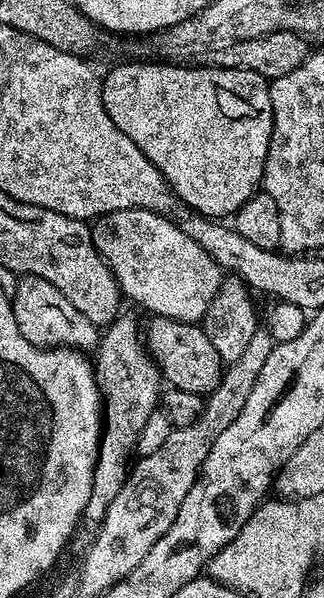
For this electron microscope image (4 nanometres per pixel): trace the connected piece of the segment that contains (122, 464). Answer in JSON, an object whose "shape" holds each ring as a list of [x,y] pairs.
{"shape":[[[127,315],[117,317],[103,330],[94,350],[94,368],[102,398],[102,432],[94,467],[94,483],[90,487],[90,499],[82,517],[85,522],[99,523],[106,515],[106,507],[114,503],[114,495],[118,495],[128,475],[130,462],[136,453],[138,435],[142,435],[146,419],[157,412],[162,397],[162,378],[159,367],[146,348],[142,325]]]}

